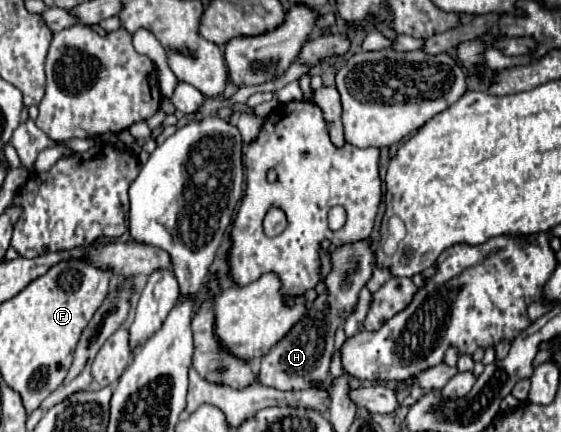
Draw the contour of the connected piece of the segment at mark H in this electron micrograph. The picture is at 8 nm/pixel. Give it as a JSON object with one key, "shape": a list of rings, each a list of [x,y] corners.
{"shape":[[[361,240],[357,244],[347,244],[333,250],[331,274],[325,280],[327,294],[319,296],[311,306],[309,314],[305,314],[299,320],[299,324],[295,324],[291,332],[261,358],[259,378],[263,386],[273,386],[279,390],[303,390],[315,382],[325,382],[329,378],[329,364],[335,350],[333,348],[335,330],[345,322],[345,316],[353,312],[359,290],[371,278],[373,268],[375,268],[375,254],[369,250],[369,240]]]}

